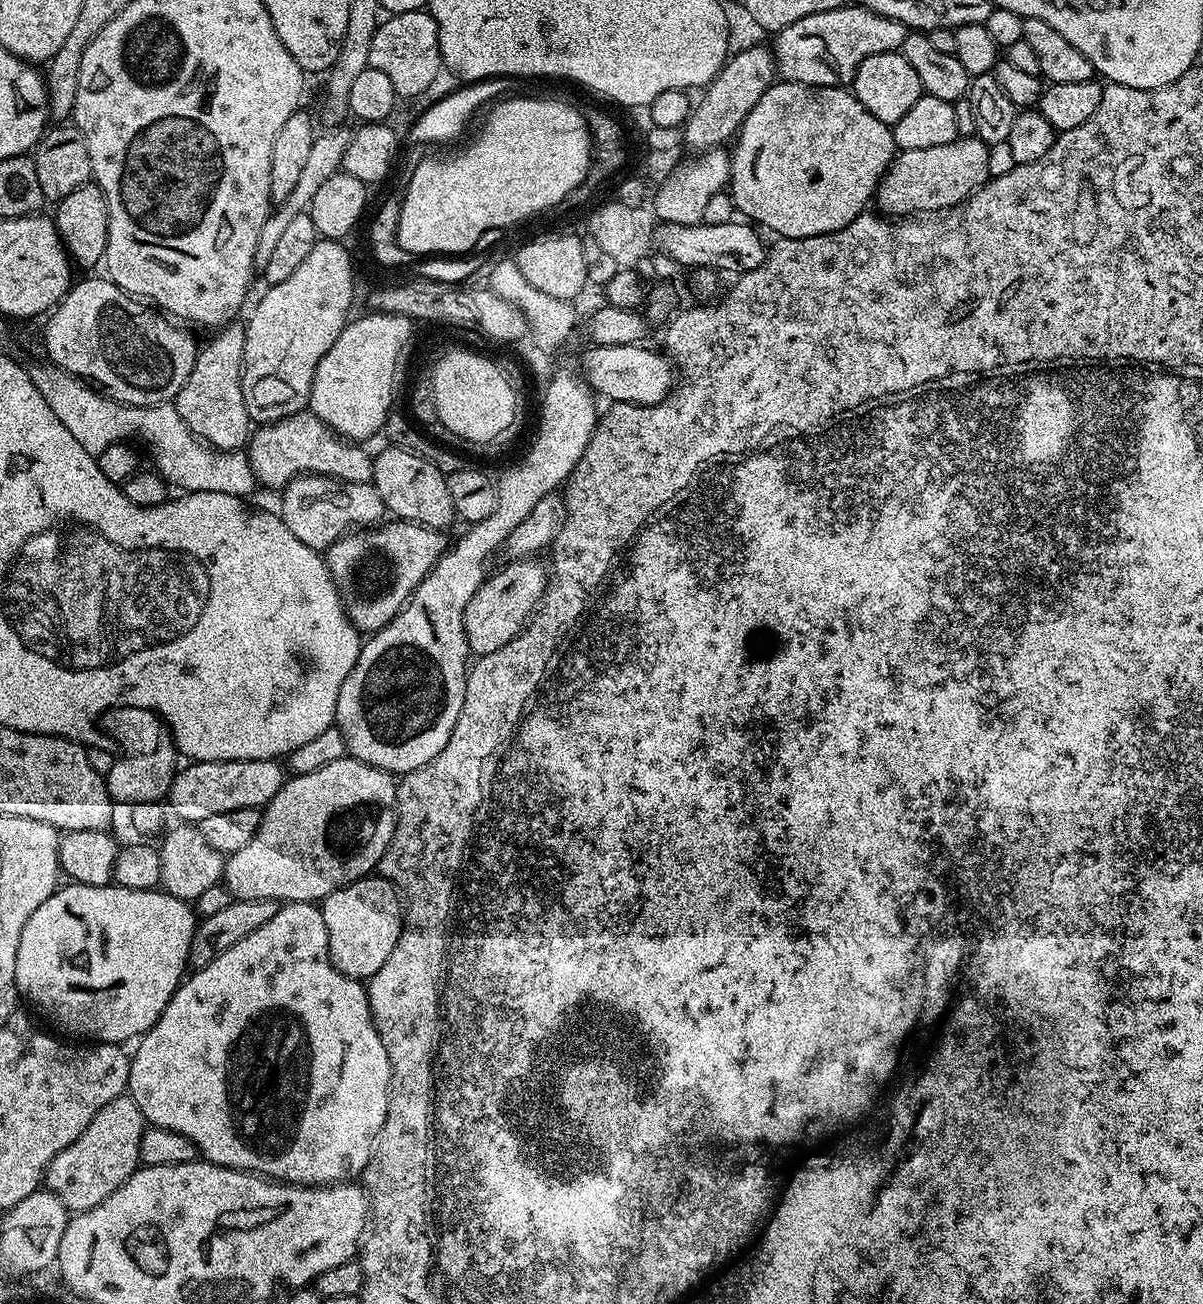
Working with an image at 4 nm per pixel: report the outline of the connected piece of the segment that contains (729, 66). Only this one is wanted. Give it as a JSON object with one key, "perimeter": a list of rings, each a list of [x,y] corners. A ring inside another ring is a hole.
{"perimeter":[[[756,44],[753,46],[753,48],[744,48],[741,50],[741,52],[733,51],[731,55],[729,55],[728,59],[724,62],[724,67],[721,68],[718,75],[714,77],[713,80],[711,80],[706,87],[699,93],[700,101],[697,99],[695,103],[692,105],[692,111],[689,112],[687,120],[684,121],[682,125],[682,131],[684,134],[684,148],[690,150],[690,148],[693,148],[693,153],[696,154],[703,154],[705,152],[711,152],[713,150],[719,149],[721,146],[724,146],[724,143],[731,141],[733,137],[737,135],[740,131],[740,127],[742,126],[742,122],[747,118],[747,116],[750,114],[750,110],[754,110],[754,106],[757,102],[762,98],[762,94],[768,87],[770,87],[771,84],[774,83],[774,73],[776,70],[776,59],[772,56],[772,50],[771,47],[765,46],[764,48],[760,44]]]}

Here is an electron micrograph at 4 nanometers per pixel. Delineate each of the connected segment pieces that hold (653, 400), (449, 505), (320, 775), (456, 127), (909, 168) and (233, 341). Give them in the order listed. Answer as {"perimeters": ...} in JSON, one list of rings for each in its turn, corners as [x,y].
{"perimeters":[[[[627,344],[626,346],[599,346],[589,347],[589,352],[584,358],[583,379],[588,381],[588,387],[593,393],[602,395],[608,402],[622,404],[657,404],[666,399],[674,388],[674,365],[663,351],[655,352],[652,348],[644,348],[640,344]]],[[[384,446],[380,453],[375,453],[370,483],[376,487],[385,509],[395,519],[421,524],[429,530],[448,530],[452,520],[457,519],[447,475],[440,473],[426,458],[406,449]]],[[[349,755],[344,756],[338,762],[330,762],[330,766],[322,766],[322,770],[314,770],[314,774],[302,774],[285,779],[278,794],[274,794],[270,803],[264,805],[260,825],[254,838],[250,838],[250,842],[246,842],[246,846],[242,846],[242,850],[231,853],[225,859],[223,883],[227,884],[233,897],[237,900],[274,900],[306,904],[323,901],[324,897],[329,896],[334,890],[355,880],[361,880],[379,865],[380,860],[384,857],[384,851],[392,841],[392,835],[396,829],[396,785],[397,781],[394,779],[393,773],[378,770],[366,762],[352,759]]],[[[489,78],[479,82],[469,83],[467,86],[460,86],[457,92],[441,98],[437,104],[432,104],[416,120],[416,125],[408,132],[408,165],[409,173],[419,168],[424,168],[428,160],[446,162],[456,160],[456,156],[464,156],[472,144],[480,141],[480,136],[488,132],[488,124],[492,124],[492,116],[504,108],[504,104],[517,104],[520,100],[533,100],[536,104],[564,104],[564,108],[572,108],[576,116],[586,116],[582,102],[574,93],[571,87],[560,82],[545,82],[536,78],[531,82],[520,82],[515,88],[515,83],[504,78]]],[[[973,135],[946,142],[946,146],[897,151],[876,187],[875,207],[880,207],[885,217],[904,218],[909,214],[940,214],[963,204],[990,179],[986,166],[988,150],[989,146]]],[[[233,322],[213,336],[216,337],[205,348],[203,345],[197,351],[194,370],[190,370],[190,378],[186,378],[174,403],[178,414],[182,414],[182,422],[190,426],[199,440],[220,452],[234,452],[247,445],[254,424],[248,416],[246,398],[242,394],[246,350],[244,324]]]]}

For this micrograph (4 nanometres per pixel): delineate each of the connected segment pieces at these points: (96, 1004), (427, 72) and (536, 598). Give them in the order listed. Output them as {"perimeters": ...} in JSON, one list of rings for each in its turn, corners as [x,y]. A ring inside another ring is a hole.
{"perimeters":[[[[71,882],[65,883],[65,885],[65,888],[64,885],[57,887],[56,893],[50,898],[46,898],[46,902],[42,902],[42,906],[38,906],[38,910],[34,910],[34,914],[30,914],[26,926],[22,926],[22,934],[18,942],[18,958],[16,959],[15,987],[20,989],[21,997],[27,1003],[29,1000],[30,1003],[37,1004],[54,1023],[61,1024],[68,1032],[73,1032],[76,1035],[73,1037],[102,1044],[123,1045],[124,1040],[133,1039],[132,1041],[135,1041],[156,1025],[162,1010],[166,1008],[170,998],[185,979],[184,967],[187,969],[190,964],[188,955],[192,949],[192,937],[196,934],[198,923],[193,905],[187,900],[174,898],[169,892],[163,890],[130,890],[129,888],[117,888],[112,884],[104,884],[101,888]]],[[[426,10],[419,12],[407,12],[397,16],[389,15],[381,19],[371,39],[368,67],[380,70],[390,78],[397,97],[420,96],[442,73],[442,61],[440,58],[440,47],[438,46],[438,26],[434,18]]],[[[525,558],[508,563],[509,565],[502,569],[497,576],[494,574],[485,579],[484,583],[480,585],[480,589],[474,594],[474,598],[470,598],[464,615],[464,629],[468,639],[469,653],[475,654],[477,657],[489,656],[502,650],[502,646],[509,644],[512,639],[524,631],[540,607],[544,599],[544,591],[548,589],[549,569],[545,565],[543,568],[538,561],[539,559],[536,558]]]]}

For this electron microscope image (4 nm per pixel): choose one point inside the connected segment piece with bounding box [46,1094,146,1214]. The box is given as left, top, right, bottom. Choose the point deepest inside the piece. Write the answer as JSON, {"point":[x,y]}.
{"point":[107,1153]}

